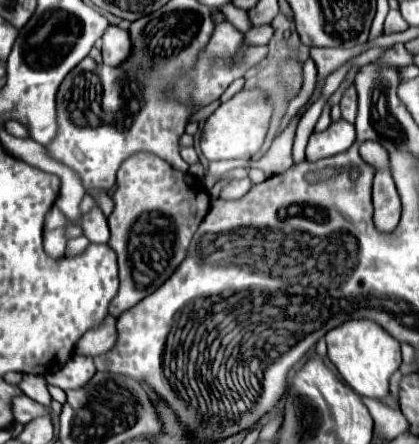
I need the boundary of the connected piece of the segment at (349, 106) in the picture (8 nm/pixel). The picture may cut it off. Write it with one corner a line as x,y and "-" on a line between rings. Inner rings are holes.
350,86
344,92
340,108
342,108
342,118
348,122
354,122
354,118
356,118
356,88
354,86

